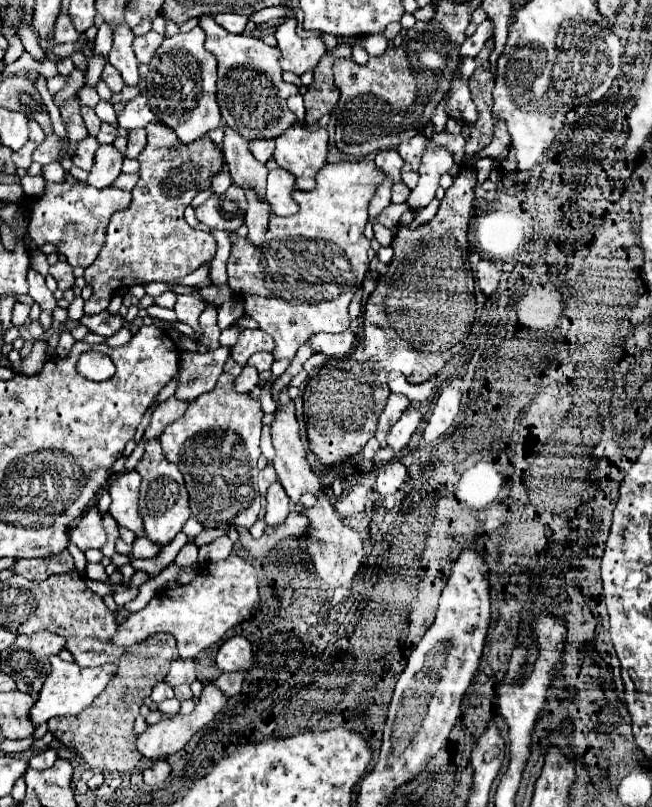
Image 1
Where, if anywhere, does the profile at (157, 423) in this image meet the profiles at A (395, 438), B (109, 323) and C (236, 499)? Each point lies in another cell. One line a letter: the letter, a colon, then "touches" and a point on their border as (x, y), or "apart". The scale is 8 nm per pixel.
A: apart
B: apart
C: touches (174, 420)

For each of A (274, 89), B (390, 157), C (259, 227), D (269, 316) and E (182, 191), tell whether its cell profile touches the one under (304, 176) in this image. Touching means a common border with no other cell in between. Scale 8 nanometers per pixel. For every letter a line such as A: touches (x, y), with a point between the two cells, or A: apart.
A: touches (285, 130)
B: apart
C: apart
D: touches (315, 181)
E: apart

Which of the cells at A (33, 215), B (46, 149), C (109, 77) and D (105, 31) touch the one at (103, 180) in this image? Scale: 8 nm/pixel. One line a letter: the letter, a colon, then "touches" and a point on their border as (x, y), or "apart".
A: touches (96, 187)
B: apart
C: apart
D: apart

